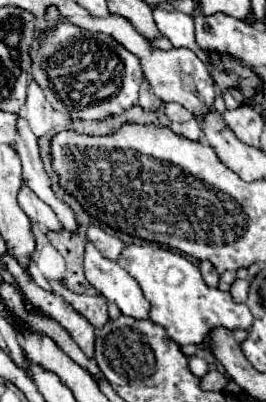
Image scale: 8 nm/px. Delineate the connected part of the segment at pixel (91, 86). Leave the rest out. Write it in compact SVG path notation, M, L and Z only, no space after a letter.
M59 23L41 47L31 49L31 77L41 83L51 107L73 119L103 119L137 103L143 69L139 57L129 53L111 35L91 33L73 23Z

